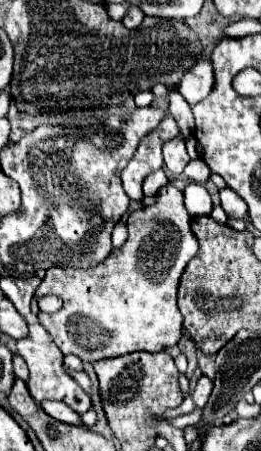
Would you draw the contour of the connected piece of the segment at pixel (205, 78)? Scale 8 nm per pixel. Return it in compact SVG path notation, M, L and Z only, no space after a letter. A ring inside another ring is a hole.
M206 59L184 75L178 89L182 97L188 101L188 105L194 107L196 103L200 103L204 97L212 93L212 87L214 87L214 71L212 71L212 63Z

